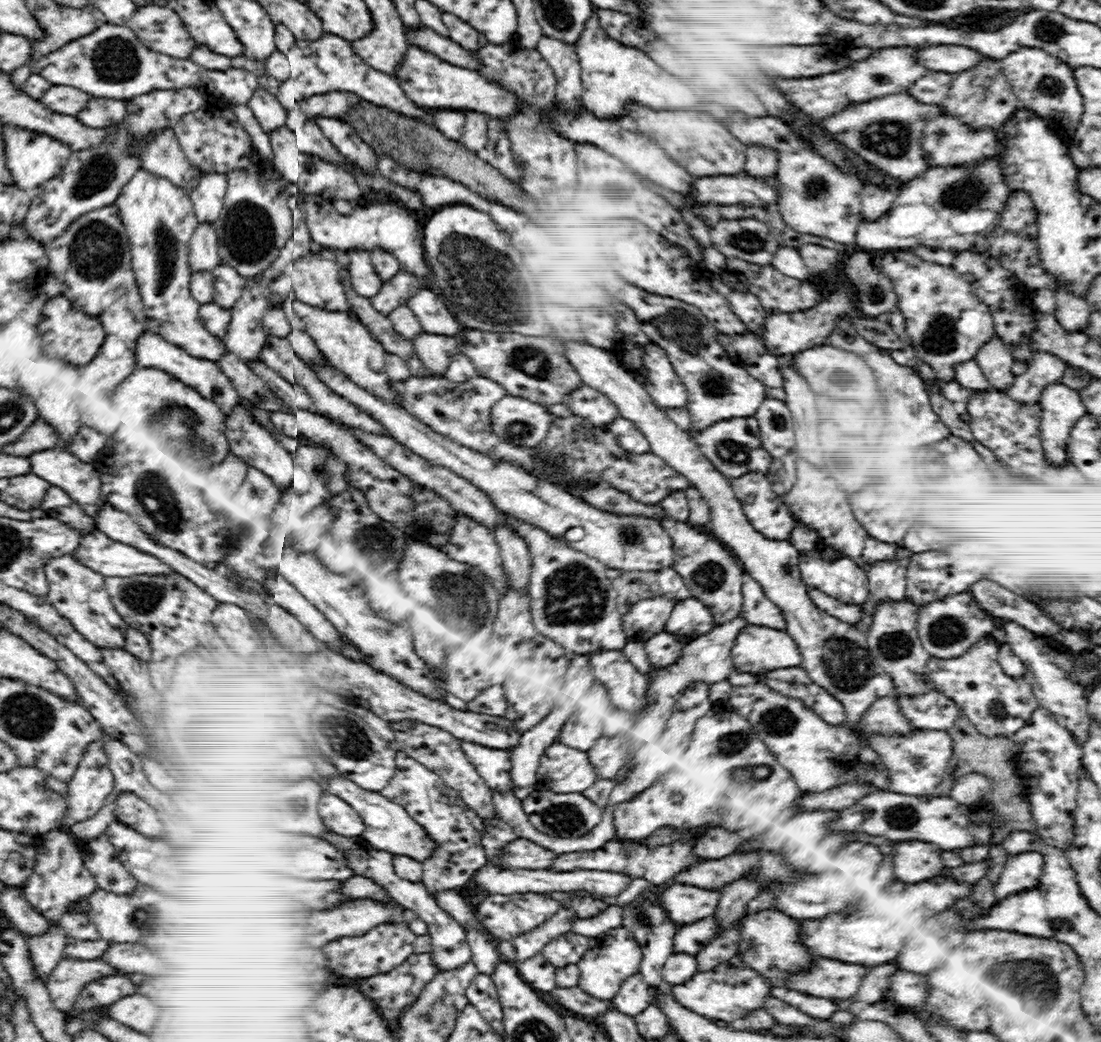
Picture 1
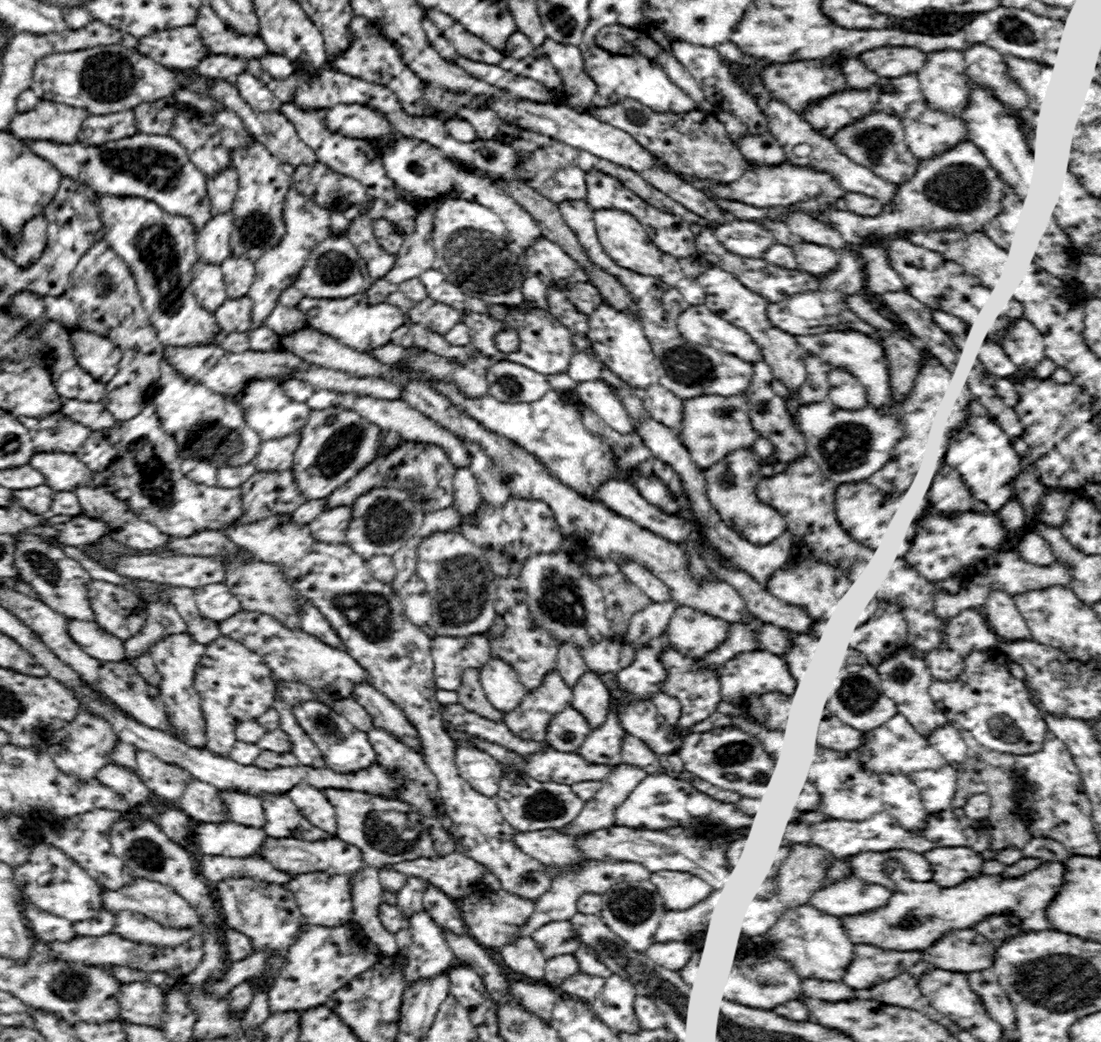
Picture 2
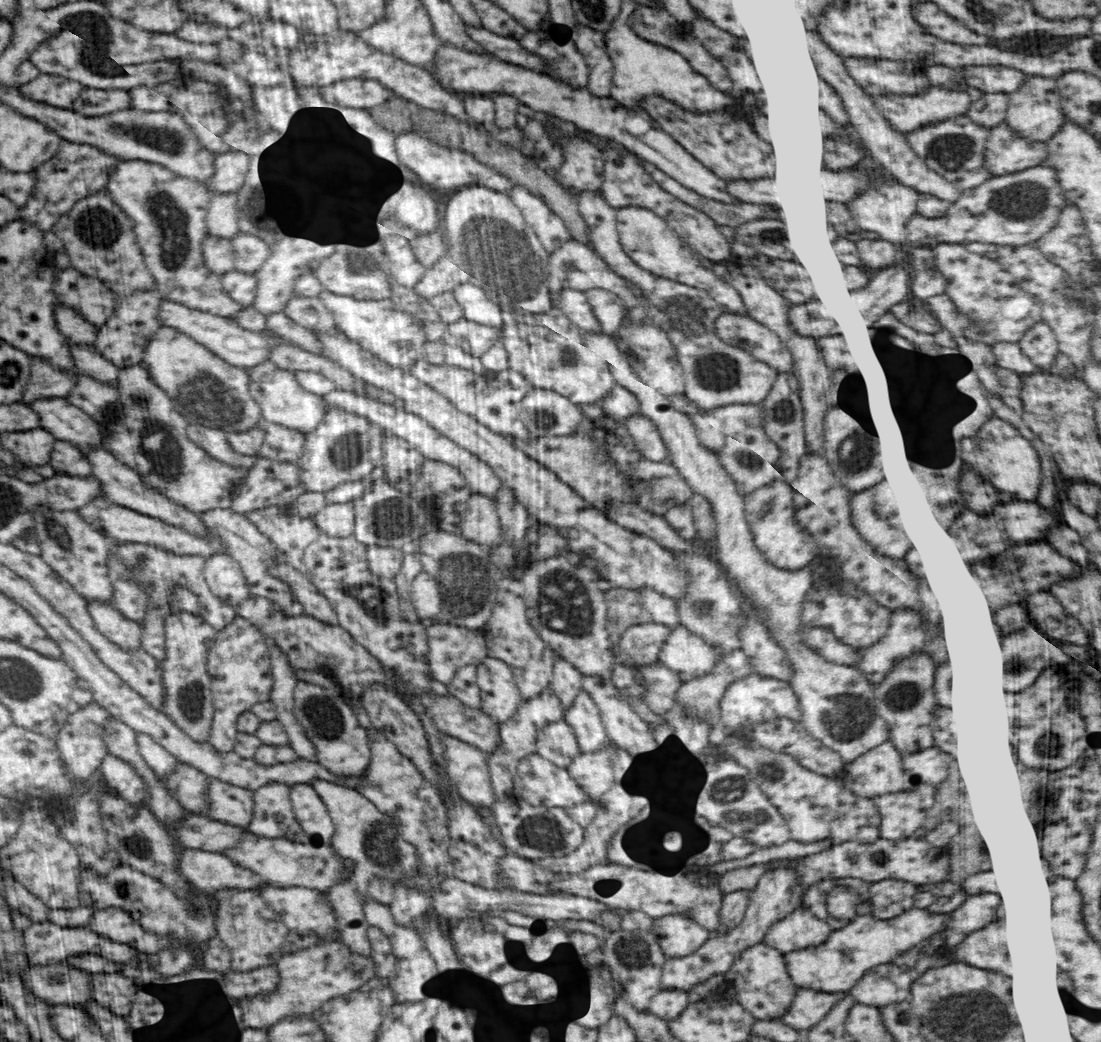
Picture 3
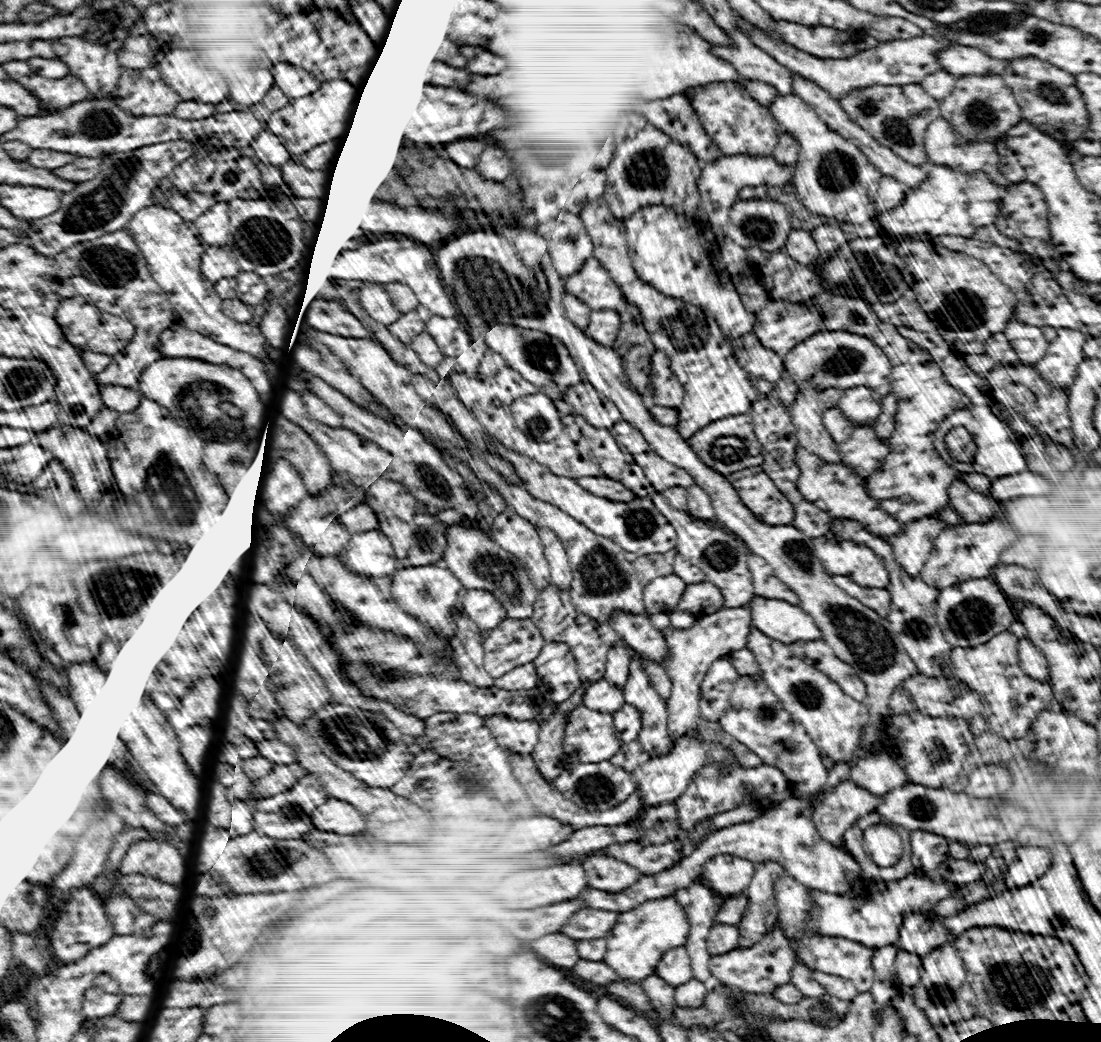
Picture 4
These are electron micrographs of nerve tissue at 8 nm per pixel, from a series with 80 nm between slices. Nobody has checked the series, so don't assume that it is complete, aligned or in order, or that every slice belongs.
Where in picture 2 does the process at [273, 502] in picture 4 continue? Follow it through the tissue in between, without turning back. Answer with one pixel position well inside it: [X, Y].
[278, 456]

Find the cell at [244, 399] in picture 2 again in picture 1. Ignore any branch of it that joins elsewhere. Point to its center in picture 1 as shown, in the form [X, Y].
[261, 450]

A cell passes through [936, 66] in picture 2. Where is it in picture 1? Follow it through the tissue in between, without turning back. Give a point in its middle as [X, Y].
[983, 98]

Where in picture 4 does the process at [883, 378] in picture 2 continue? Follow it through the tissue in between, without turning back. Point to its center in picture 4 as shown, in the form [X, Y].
[833, 360]

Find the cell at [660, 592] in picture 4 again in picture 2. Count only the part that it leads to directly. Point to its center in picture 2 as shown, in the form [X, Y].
[650, 623]

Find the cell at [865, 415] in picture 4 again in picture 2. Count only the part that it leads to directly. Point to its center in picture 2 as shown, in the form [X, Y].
[847, 393]

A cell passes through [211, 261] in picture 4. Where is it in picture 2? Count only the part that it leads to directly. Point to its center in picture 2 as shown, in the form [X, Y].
[212, 240]

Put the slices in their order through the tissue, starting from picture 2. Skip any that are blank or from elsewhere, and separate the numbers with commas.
2, 3, 1, 4

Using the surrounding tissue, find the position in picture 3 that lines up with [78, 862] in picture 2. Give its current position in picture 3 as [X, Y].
[71, 848]

